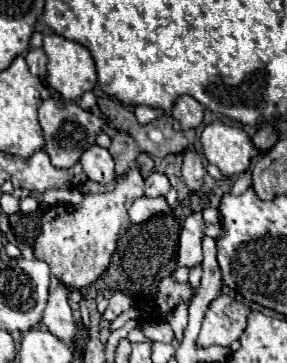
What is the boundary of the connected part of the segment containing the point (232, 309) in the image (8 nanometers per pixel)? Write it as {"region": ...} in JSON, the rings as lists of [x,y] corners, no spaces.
{"region":[[[218,294],[206,310],[202,330],[196,338],[196,346],[230,346],[234,340],[242,336],[250,310],[252,308],[242,304],[240,300],[228,294]]]}

